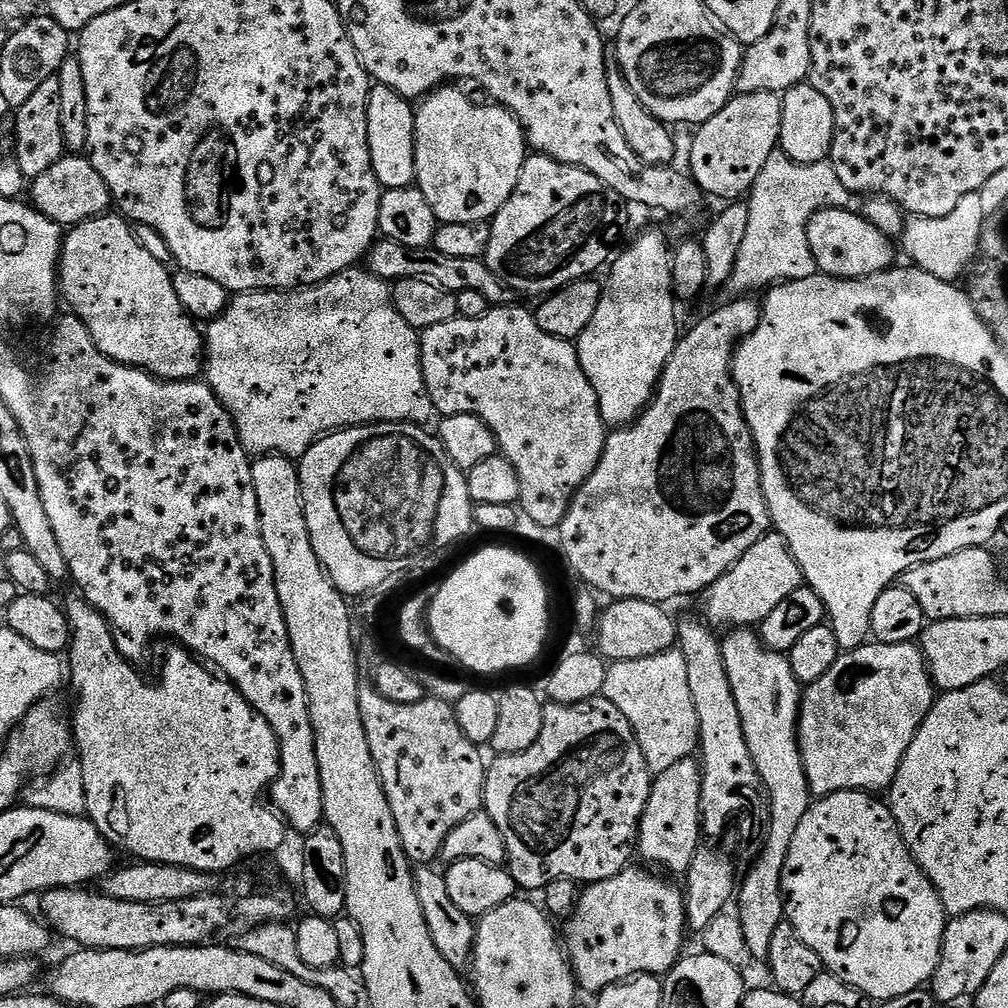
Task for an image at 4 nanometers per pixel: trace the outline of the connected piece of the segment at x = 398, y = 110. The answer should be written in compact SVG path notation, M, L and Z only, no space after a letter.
M373 83L368 95L366 110L366 134L370 146L370 162L374 166L374 178L378 178L381 189L411 188L416 183L416 147L414 146L414 122L416 114L413 105L394 90Z

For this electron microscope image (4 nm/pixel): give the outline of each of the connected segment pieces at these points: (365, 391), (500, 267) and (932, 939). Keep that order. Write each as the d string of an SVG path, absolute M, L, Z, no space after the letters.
M363 267L347 268L346 271L324 280L321 284L295 290L261 290L258 292L241 292L229 299L228 307L215 317L206 328L206 383L214 390L214 394L222 402L222 406L230 414L236 427L238 438L244 449L253 457L286 456L296 462L310 450L314 441L329 432L341 428L357 428L360 424L419 424L427 425L428 419L434 416L432 399L426 390L426 382L422 374L422 358L420 357L420 338L417 329L411 328L398 314L392 301L392 289L389 281L380 280L373 272Z
M532 154L525 159L522 174L518 174L518 186L490 223L492 233L487 250L482 257L490 270L518 294L543 298L576 280L596 274L600 267L613 259L612 247L624 232L625 201L610 186L606 186L594 174L578 166L563 164L548 156Z
M835 792L829 796L819 797L806 810L802 822L798 822L798 830L794 830L794 838L790 842L790 850L786 854L786 862L782 870L782 882L780 892L784 895L784 915L787 923L798 930L798 938L818 954L821 965L831 972L842 982L850 987L856 988L863 996L867 996L873 1002L893 1000L902 994L910 994L910 990L918 990L925 987L931 981L936 968L940 964L942 954L942 942L944 931L950 919L945 912L934 886L926 878L926 874L914 862L910 850L900 833L898 822L894 818L892 809L888 807L883 799L866 792Z

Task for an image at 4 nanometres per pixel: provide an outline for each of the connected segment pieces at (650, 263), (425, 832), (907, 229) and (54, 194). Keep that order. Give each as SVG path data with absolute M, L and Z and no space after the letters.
M642 233L619 256L620 253L611 261L612 273L608 276L608 284L606 280L606 287L598 302L598 310L594 310L594 318L590 318L590 326L586 326L580 339L575 341L580 365L586 378L590 378L590 386L594 386L594 394L598 394L598 410L608 426L627 426L633 423L652 403L656 395L656 386L666 370L666 362L670 362L670 354L674 354L678 339L678 301L672 294L672 258L670 244L664 241L663 234Z
M364 686L360 689L360 709L366 742L370 742L370 754L390 802L390 814L394 814L402 850L413 865L431 865L432 859L435 861L439 857L442 842L446 842L450 830L454 830L458 822L466 822L470 814L481 811L484 807L486 759L480 753L483 752L481 745L470 742L470 738L462 734L455 707L441 700L425 698L410 706L402 706L398 702L382 698L376 688Z
M971 192L963 196L953 213L948 214L946 218L928 220L911 217L904 225L900 242L904 246L905 254L912 259L909 261L912 261L915 267L939 280L953 283L958 280L960 274L963 275L979 252L980 235L985 220L980 193Z
M66 154L54 162L44 174L35 176L30 184L30 194L31 190L32 207L61 226L84 224L96 216L105 215L113 207L112 195L106 182L102 182L102 174L98 174L92 163L80 154Z

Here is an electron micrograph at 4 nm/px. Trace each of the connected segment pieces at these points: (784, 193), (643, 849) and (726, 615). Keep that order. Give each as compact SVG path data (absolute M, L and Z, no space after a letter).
M783 150L772 152L746 196L750 223L746 225L746 239L738 249L738 258L728 278L727 291L740 298L752 294L755 288L768 290L789 280L805 280L817 275L808 241L808 220L815 212L827 208L848 208L851 200L854 200L853 192L842 186L828 160L803 164L794 162Z
M695 759L674 762L670 770L655 773L638 837L638 856L645 860L641 860L645 865L673 877L683 877L687 873L694 854L702 847L701 794L702 774Z
M769 530L764 533L738 562L718 582L707 589L704 600L704 612L707 623L712 626L721 624L724 630L735 630L758 626L768 615L804 584L804 576L800 573L798 562L788 548L788 543L780 533Z

